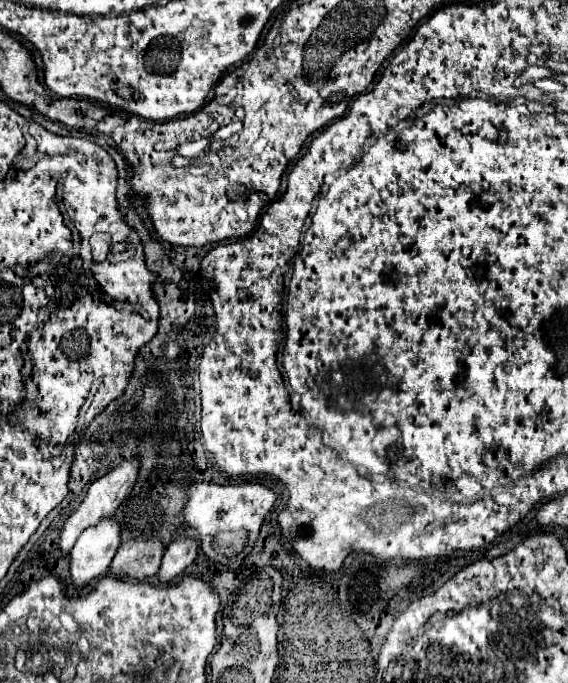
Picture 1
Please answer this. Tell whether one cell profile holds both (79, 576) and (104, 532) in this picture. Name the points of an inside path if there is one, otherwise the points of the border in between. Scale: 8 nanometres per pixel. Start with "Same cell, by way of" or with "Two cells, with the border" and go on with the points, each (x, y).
Same cell, by way of (97, 556)

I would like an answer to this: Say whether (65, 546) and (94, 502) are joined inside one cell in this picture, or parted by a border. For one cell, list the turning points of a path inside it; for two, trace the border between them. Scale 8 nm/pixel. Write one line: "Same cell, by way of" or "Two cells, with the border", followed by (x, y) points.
Same cell, by way of (71, 524)

